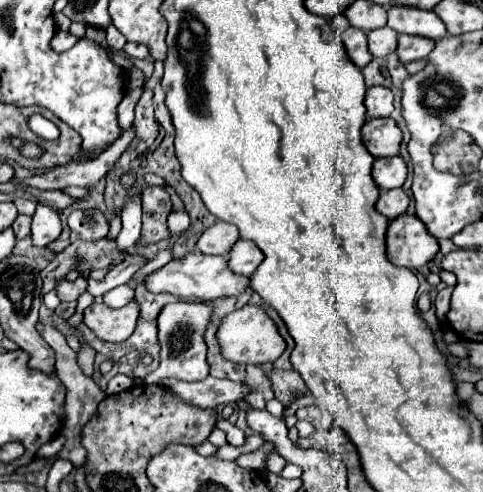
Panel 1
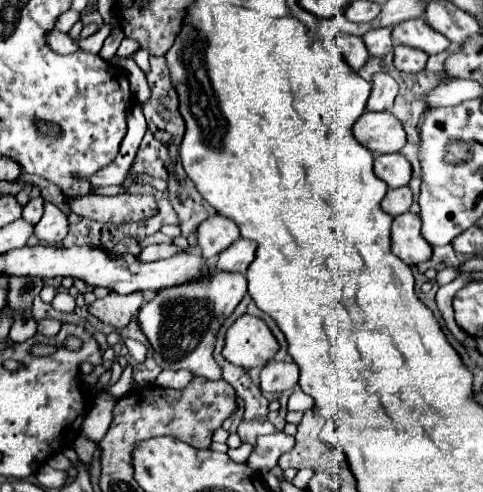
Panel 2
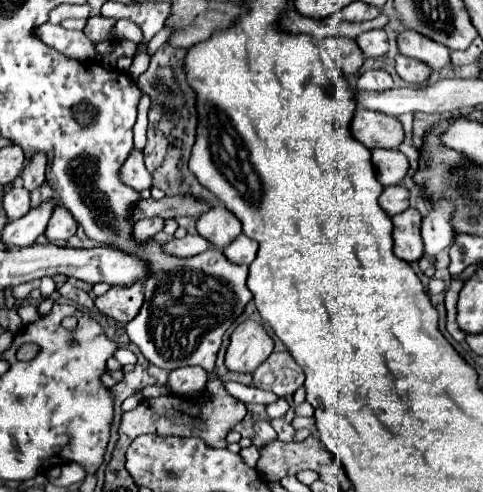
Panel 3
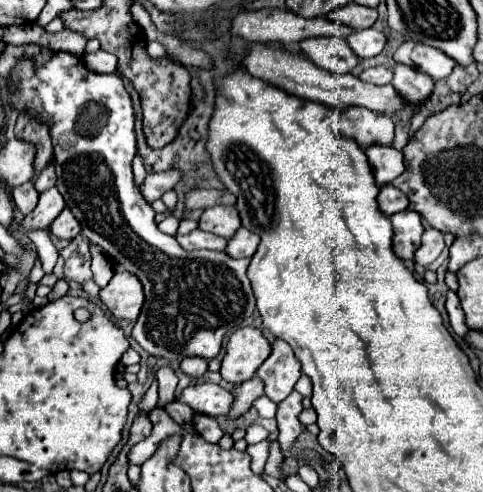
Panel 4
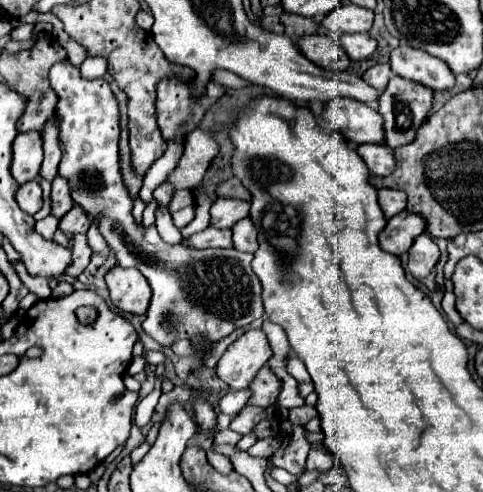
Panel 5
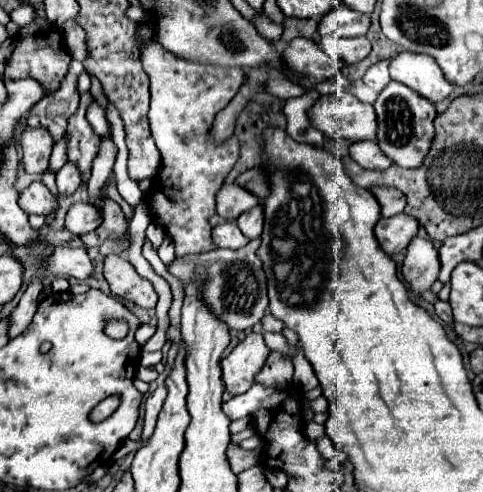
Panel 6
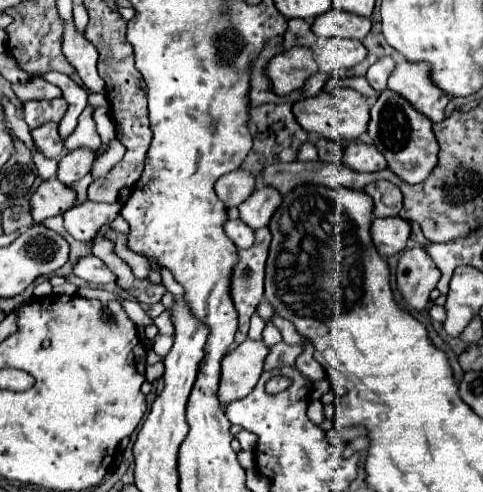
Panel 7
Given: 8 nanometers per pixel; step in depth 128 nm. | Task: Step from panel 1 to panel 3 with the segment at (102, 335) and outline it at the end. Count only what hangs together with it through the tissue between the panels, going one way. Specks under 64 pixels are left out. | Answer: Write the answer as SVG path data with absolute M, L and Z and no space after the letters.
M132 284L132 288L110 288L106 294L96 298L96 308L100 314L128 324L144 302L142 284Z

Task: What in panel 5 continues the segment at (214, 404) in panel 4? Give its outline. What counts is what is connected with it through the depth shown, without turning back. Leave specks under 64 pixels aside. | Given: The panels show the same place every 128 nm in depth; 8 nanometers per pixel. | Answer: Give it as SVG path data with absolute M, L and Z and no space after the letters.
M244 388L244 390L230 390L228 394L224 394L224 396L218 400L218 410L220 410L222 414L236 416L236 414L246 406L248 396L250 396L248 388Z

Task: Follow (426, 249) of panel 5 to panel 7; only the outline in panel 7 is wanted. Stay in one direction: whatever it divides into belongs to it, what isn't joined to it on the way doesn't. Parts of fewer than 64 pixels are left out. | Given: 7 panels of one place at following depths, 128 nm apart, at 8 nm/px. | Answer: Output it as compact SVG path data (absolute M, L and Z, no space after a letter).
M408 248L398 260L396 276L396 284L404 300L412 308L422 310L440 280L440 270L424 248Z

